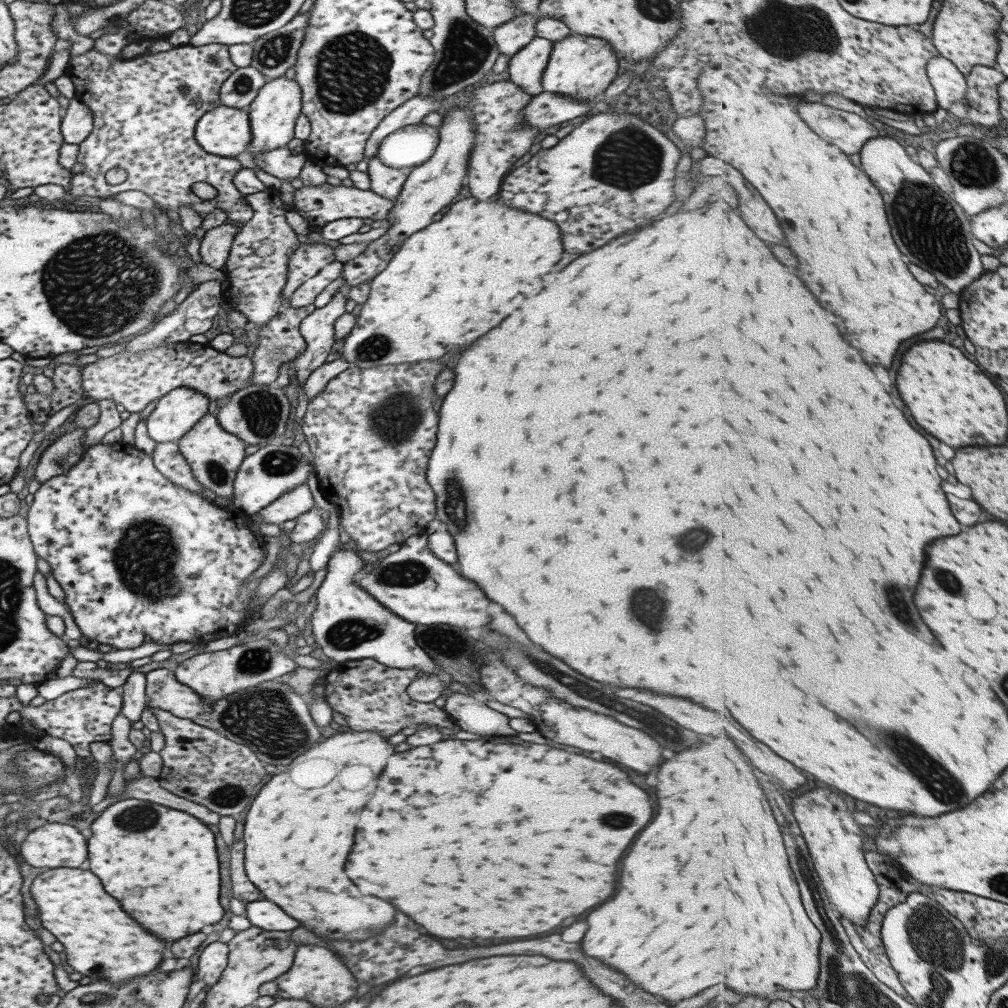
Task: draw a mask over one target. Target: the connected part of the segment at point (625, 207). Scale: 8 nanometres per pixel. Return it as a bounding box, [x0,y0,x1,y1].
[497,112,680,254]

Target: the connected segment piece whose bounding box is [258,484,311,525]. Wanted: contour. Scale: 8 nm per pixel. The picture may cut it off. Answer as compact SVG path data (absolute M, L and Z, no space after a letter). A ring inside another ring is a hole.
M302 484L290 492L284 492L280 498L276 498L272 504L268 504L258 513L262 522L281 525L283 522L296 519L300 514L304 514L309 508L310 500L308 485Z

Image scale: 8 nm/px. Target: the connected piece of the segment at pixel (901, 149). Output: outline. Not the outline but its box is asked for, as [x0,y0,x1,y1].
[862,138,988,295]

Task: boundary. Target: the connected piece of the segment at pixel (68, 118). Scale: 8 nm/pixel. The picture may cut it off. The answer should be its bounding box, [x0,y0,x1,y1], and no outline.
[61,98,94,145]

